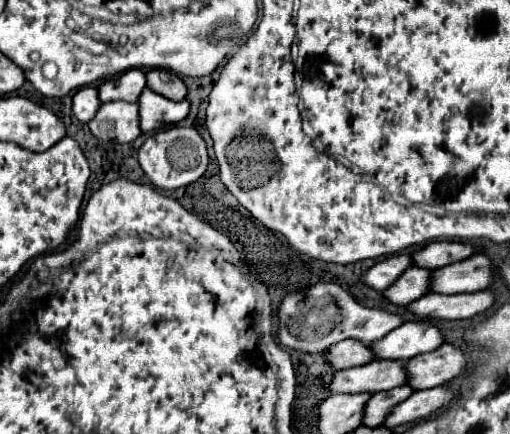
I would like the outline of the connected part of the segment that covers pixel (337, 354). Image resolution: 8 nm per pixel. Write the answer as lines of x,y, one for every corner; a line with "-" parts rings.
345,339
337,345
333,345
327,355
325,361
331,369
341,371
341,369
351,369
351,367
359,367
365,365
369,361
373,361
373,353
369,349
369,345
361,343
361,341
353,341
353,339

